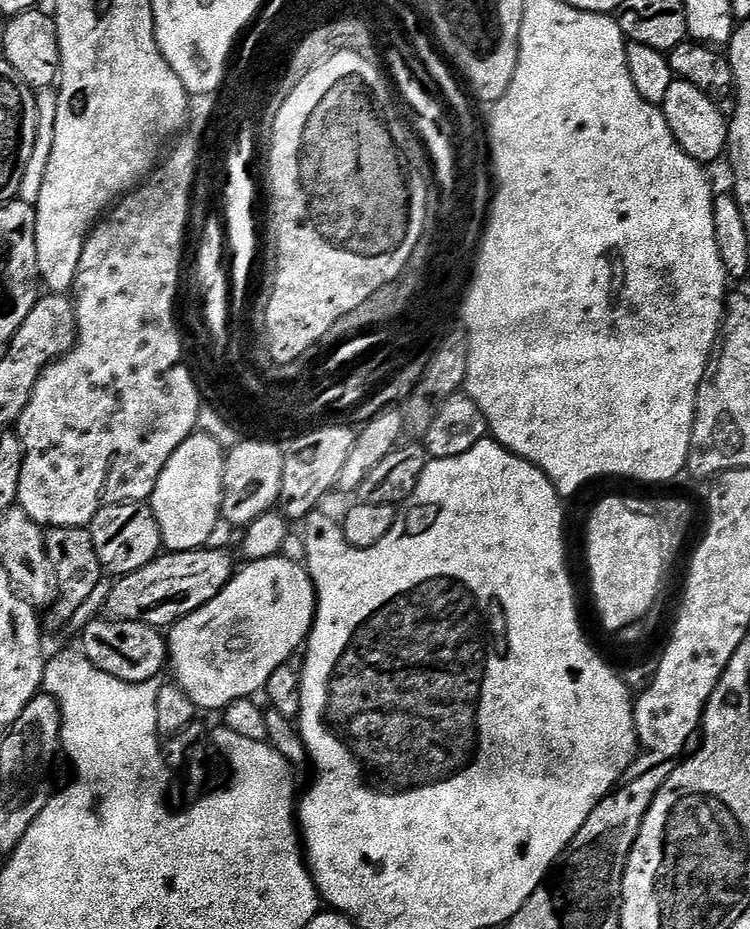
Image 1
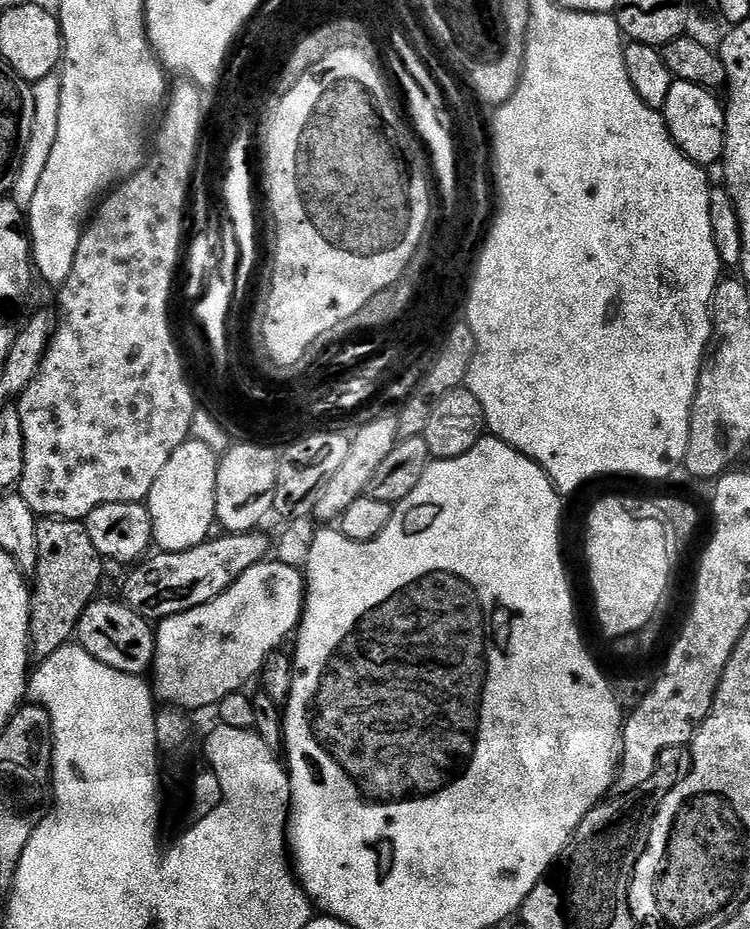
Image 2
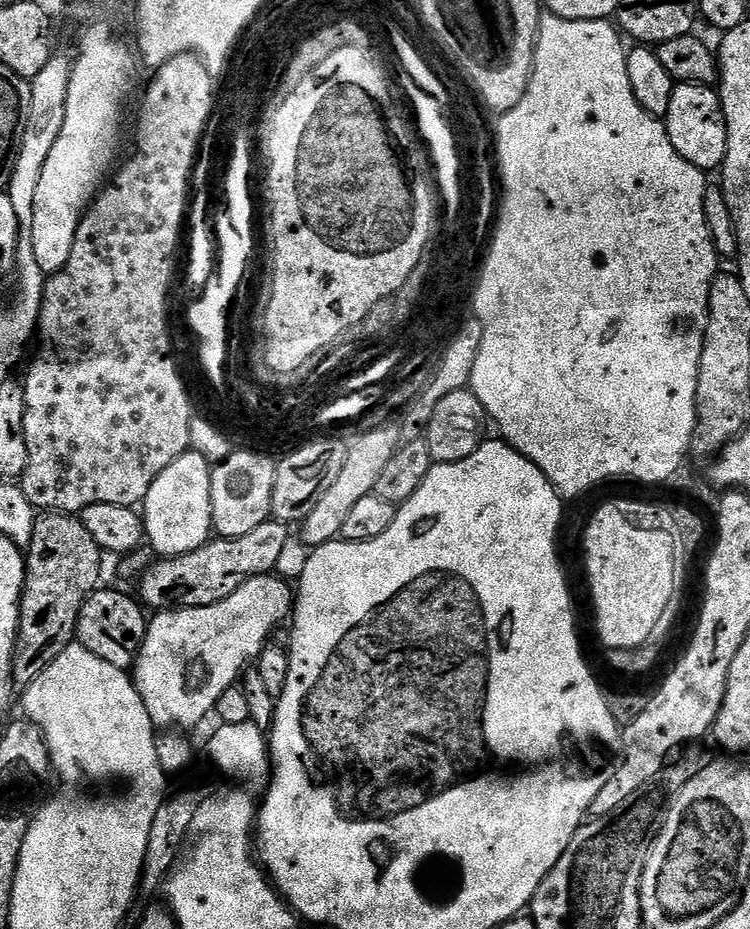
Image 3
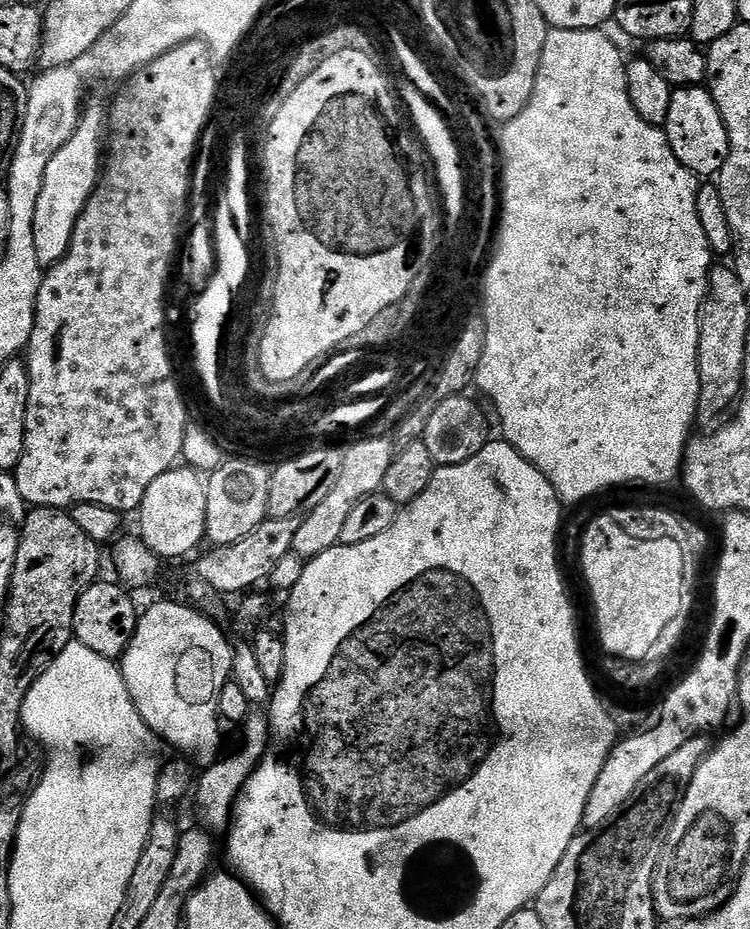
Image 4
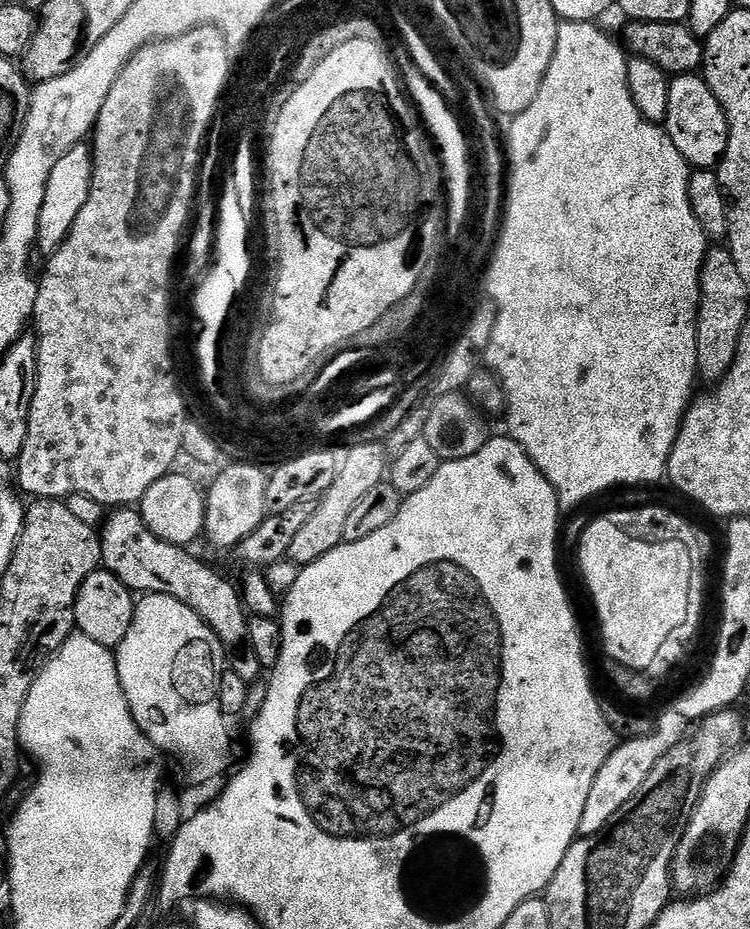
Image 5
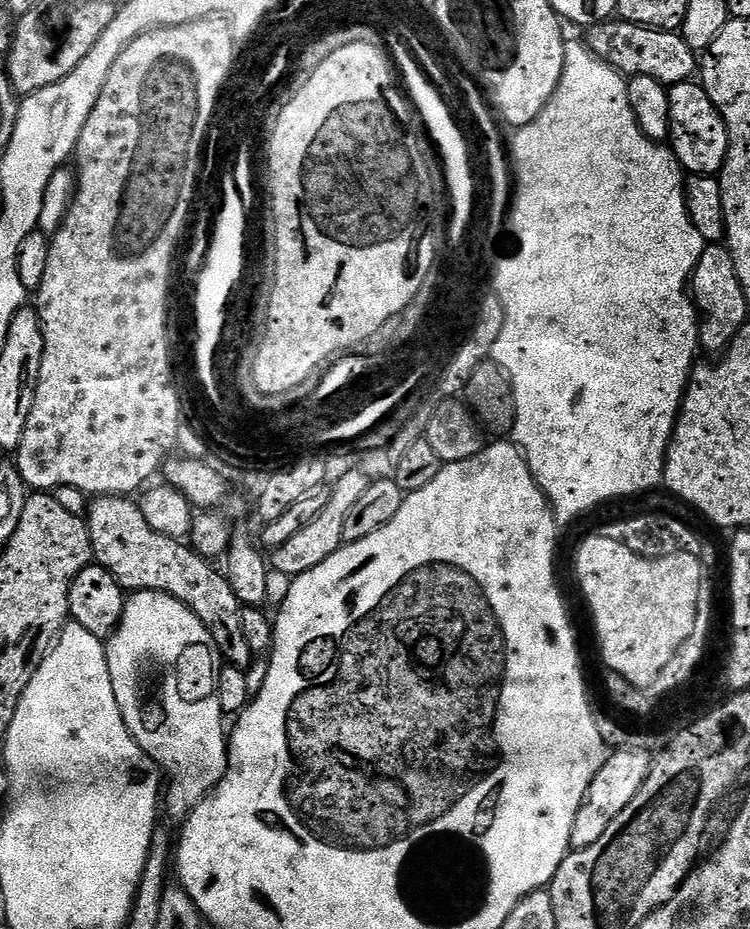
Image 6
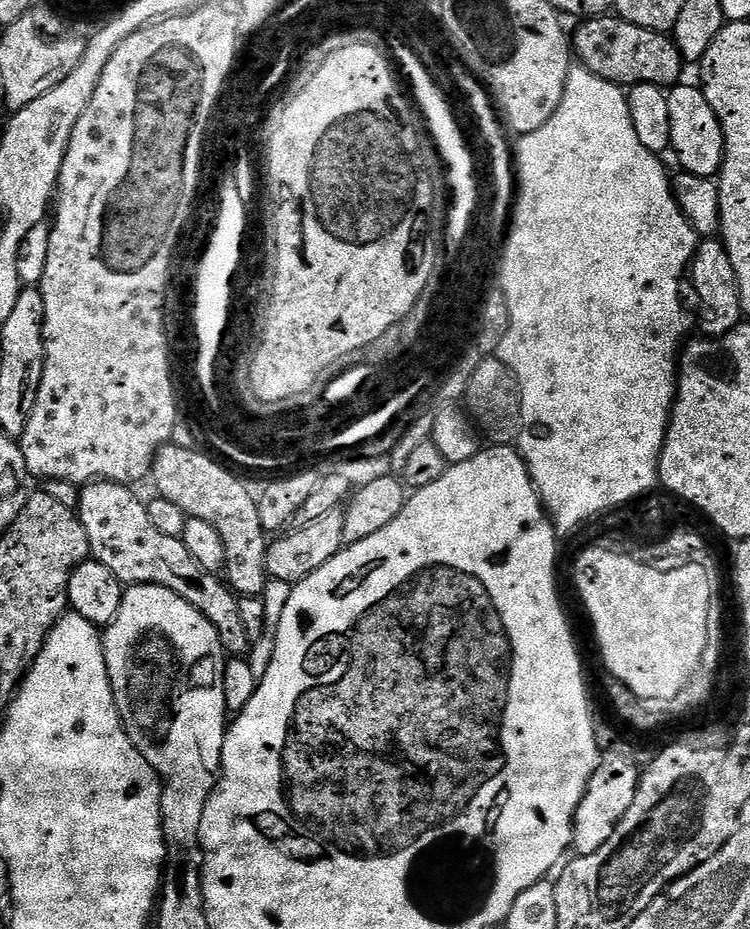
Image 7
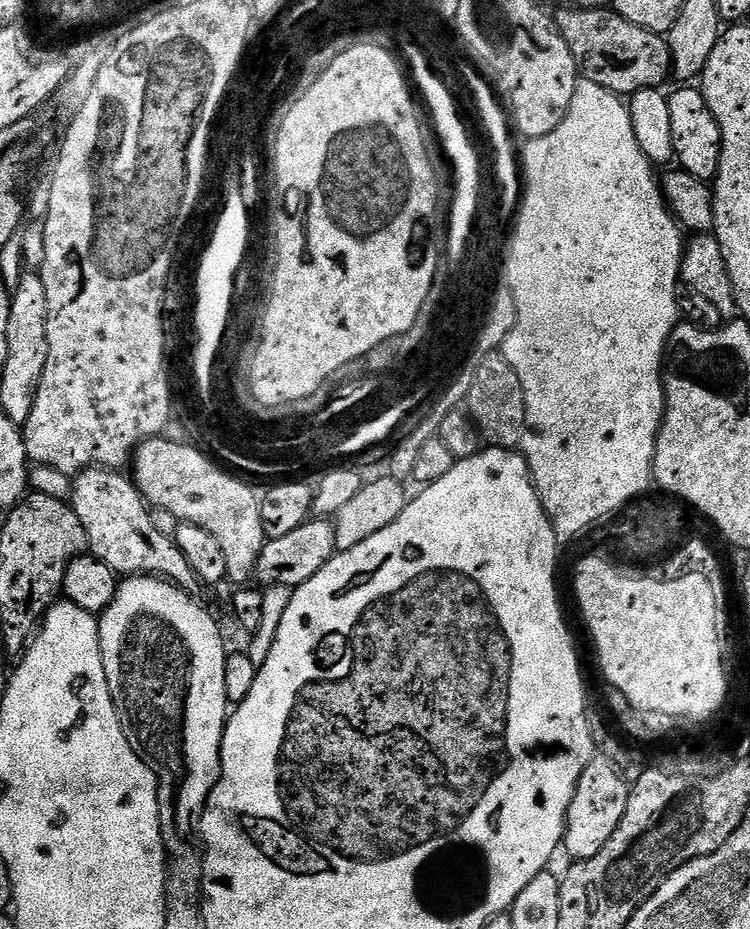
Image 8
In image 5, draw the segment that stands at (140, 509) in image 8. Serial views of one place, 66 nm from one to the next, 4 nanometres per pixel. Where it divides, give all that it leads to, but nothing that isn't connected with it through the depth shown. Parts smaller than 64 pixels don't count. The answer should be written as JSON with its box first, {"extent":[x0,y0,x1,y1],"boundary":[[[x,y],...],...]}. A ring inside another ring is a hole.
{"extent":[98,507,262,685],"boundary":[[[131,507],[109,511],[98,535],[100,559],[107,571],[113,572],[134,594],[166,594],[190,606],[190,610],[194,610],[194,614],[214,630],[224,651],[227,671],[238,674],[238,678],[249,685],[261,679],[262,669],[248,637],[249,613],[235,583],[232,585],[222,573],[203,564],[194,553],[188,552],[192,550],[187,547],[156,537],[147,528],[139,511]]]}

